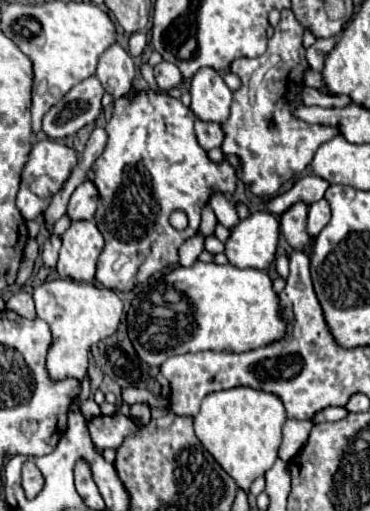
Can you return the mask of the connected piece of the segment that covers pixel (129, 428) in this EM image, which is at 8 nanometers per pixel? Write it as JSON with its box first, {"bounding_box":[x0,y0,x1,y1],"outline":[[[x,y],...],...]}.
{"bounding_box":[88,413,138,449],"outline":[[[112,413],[112,415],[100,415],[88,421],[88,431],[98,449],[118,449],[122,441],[138,431],[138,423],[132,417]]]}

